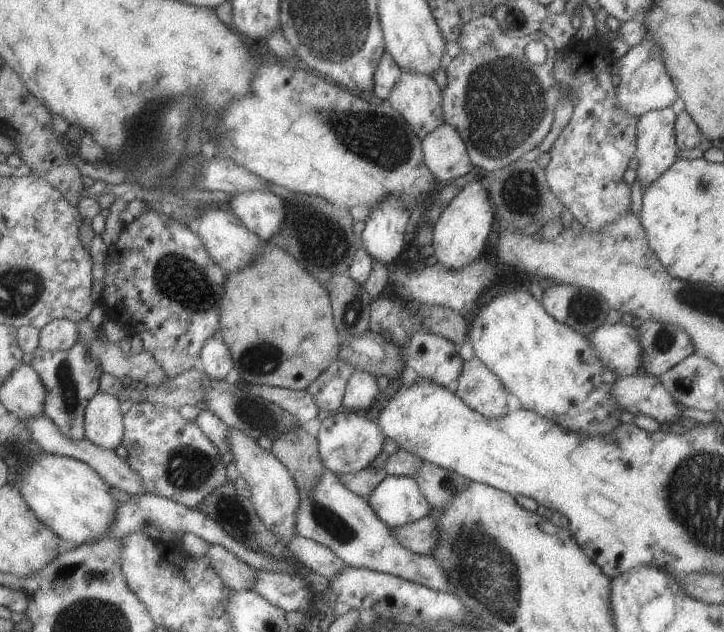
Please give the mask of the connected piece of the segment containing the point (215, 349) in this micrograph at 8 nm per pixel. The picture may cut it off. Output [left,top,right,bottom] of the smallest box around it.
[198,335,233,380]

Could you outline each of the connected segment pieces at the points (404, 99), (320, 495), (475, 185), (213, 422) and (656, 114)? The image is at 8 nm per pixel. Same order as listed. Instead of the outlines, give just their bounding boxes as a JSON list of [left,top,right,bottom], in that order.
[[386,70,443,139],[295,469,455,594],[430,181,496,270],[193,407,233,466],[635,106,678,190]]

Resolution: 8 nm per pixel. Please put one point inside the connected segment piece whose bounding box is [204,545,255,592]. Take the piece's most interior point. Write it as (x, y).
(236, 575)

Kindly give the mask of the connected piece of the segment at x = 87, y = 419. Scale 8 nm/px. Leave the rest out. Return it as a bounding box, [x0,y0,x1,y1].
[84,391,123,450]

